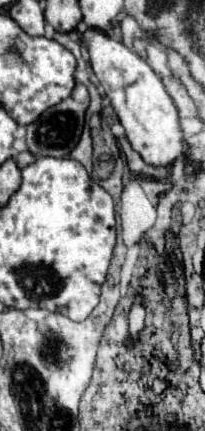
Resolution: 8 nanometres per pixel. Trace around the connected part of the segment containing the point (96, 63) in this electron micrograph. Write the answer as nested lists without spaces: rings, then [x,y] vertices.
[[[86,29],[78,35],[80,41],[88,47],[90,65],[98,77],[102,93],[108,97],[112,109],[116,111],[132,149],[138,151],[150,165],[172,165],[180,155],[184,155],[186,143],[178,123],[178,109],[172,97],[166,93],[160,77],[140,55],[136,55],[124,43],[112,39],[104,31]]]

